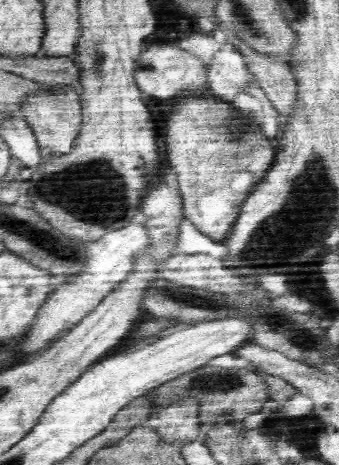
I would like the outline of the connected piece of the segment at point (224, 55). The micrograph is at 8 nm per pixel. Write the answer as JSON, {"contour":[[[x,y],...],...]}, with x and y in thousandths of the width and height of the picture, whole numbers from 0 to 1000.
{"contour":[[[673,92],[631,114],[625,131],[608,142],[619,196],[661,217],[687,217],[726,185],[758,178],[723,144],[711,116]]]}

